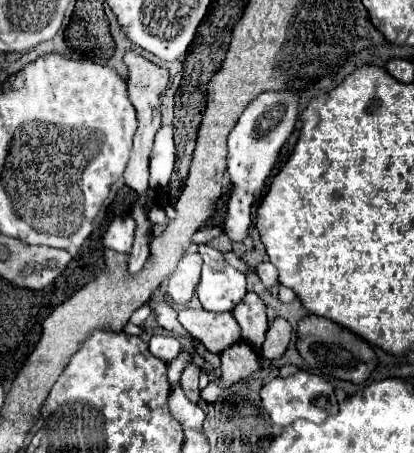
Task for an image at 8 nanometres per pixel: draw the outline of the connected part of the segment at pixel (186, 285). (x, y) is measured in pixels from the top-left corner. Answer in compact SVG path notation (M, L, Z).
M198 252L184 254L184 258L178 262L176 270L168 280L168 296L172 298L172 302L176 304L190 302L196 284L200 282L200 266L202 266L202 258Z

